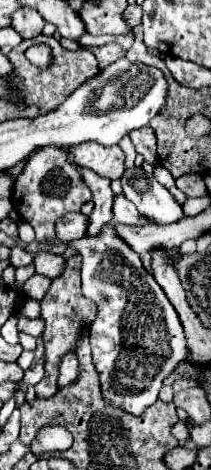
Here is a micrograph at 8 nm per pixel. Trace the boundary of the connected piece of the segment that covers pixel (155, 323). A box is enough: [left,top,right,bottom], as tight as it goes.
[69,224,187,416]

